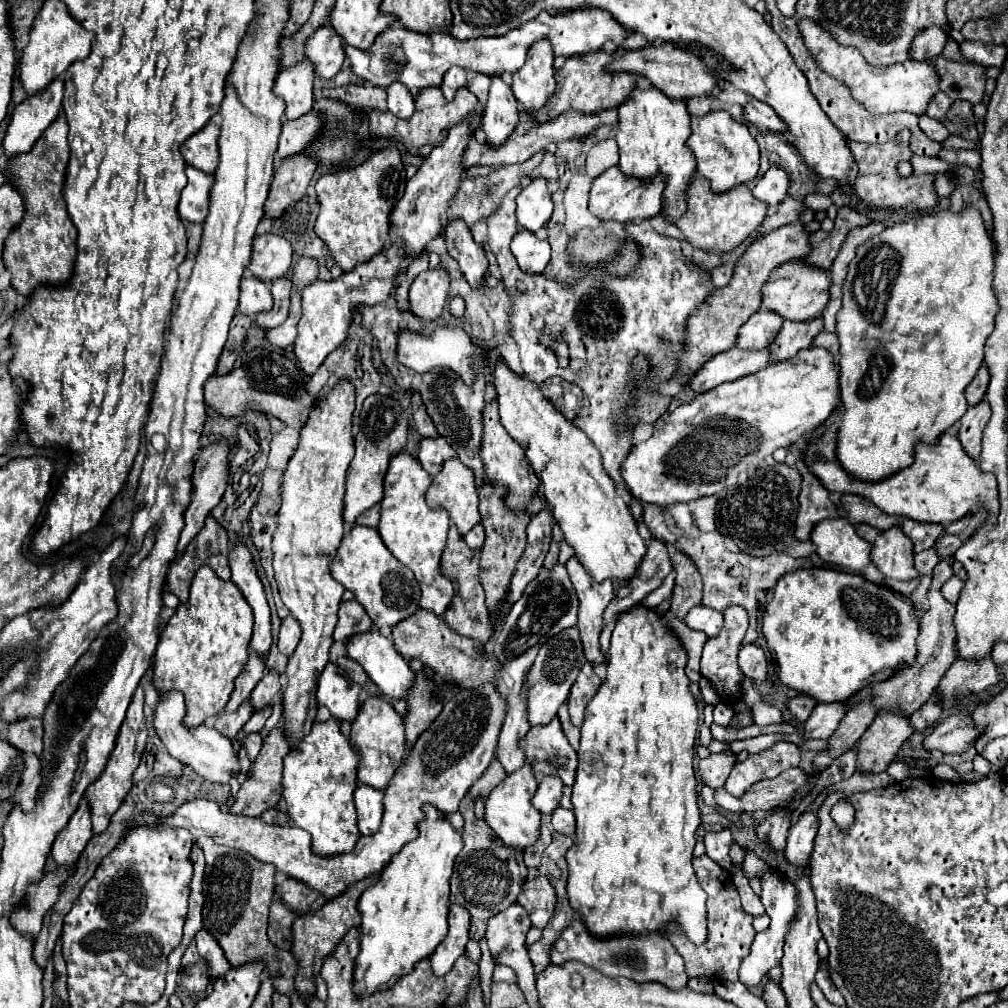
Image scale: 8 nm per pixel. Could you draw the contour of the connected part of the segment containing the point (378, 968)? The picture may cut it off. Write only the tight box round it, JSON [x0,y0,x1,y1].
[355,805,469,997]

